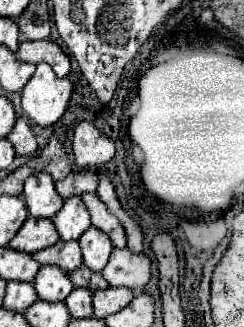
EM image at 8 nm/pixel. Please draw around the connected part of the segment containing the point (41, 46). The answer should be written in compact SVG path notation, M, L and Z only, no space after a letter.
M38 40L38 42L24 42L24 44L20 44L20 48L16 52L16 58L22 60L22 62L30 62L30 64L46 62L46 64L52 66L52 70L60 78L70 72L68 56L52 40Z

